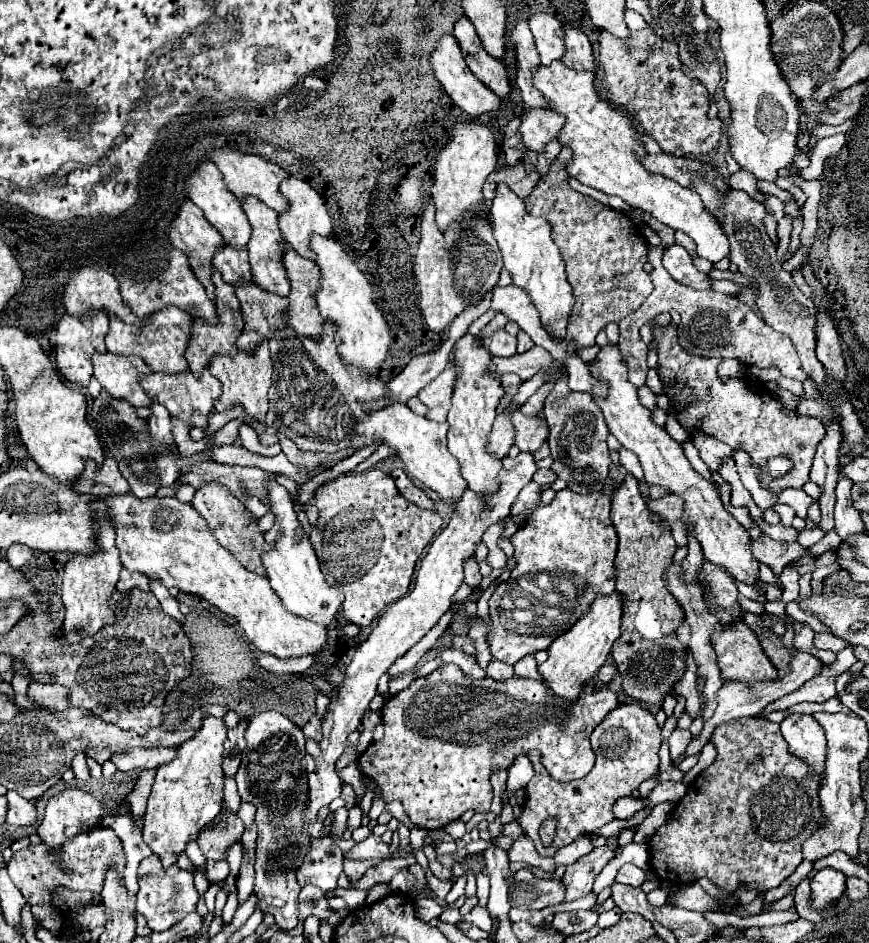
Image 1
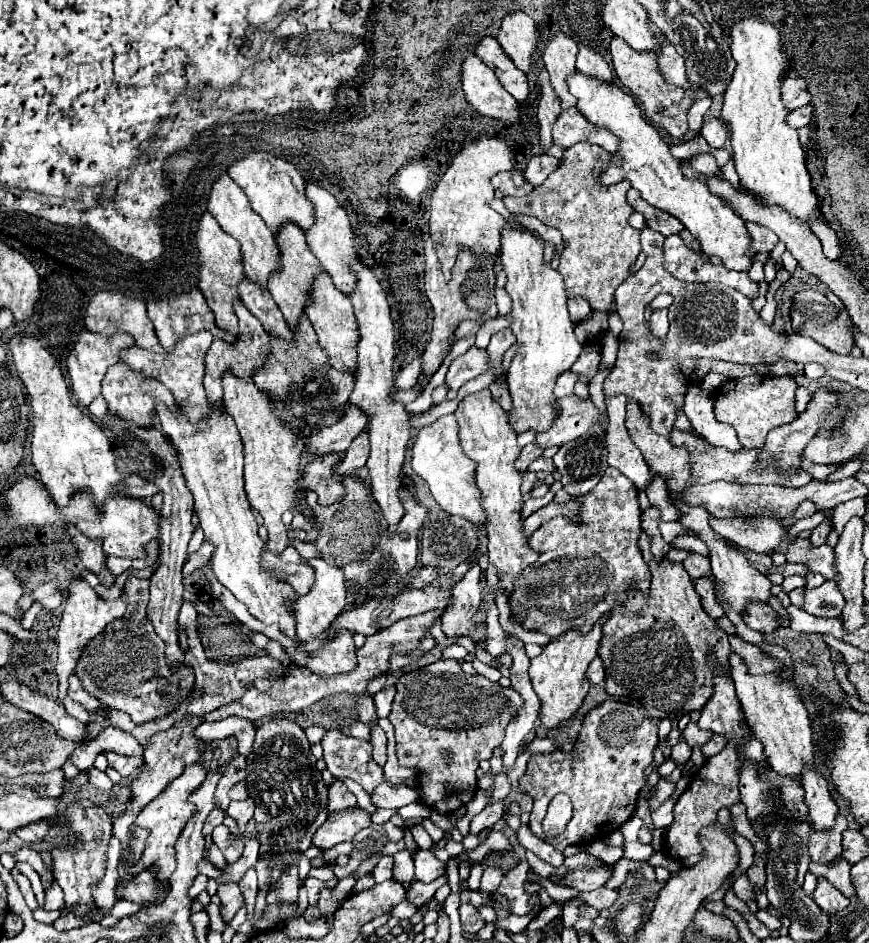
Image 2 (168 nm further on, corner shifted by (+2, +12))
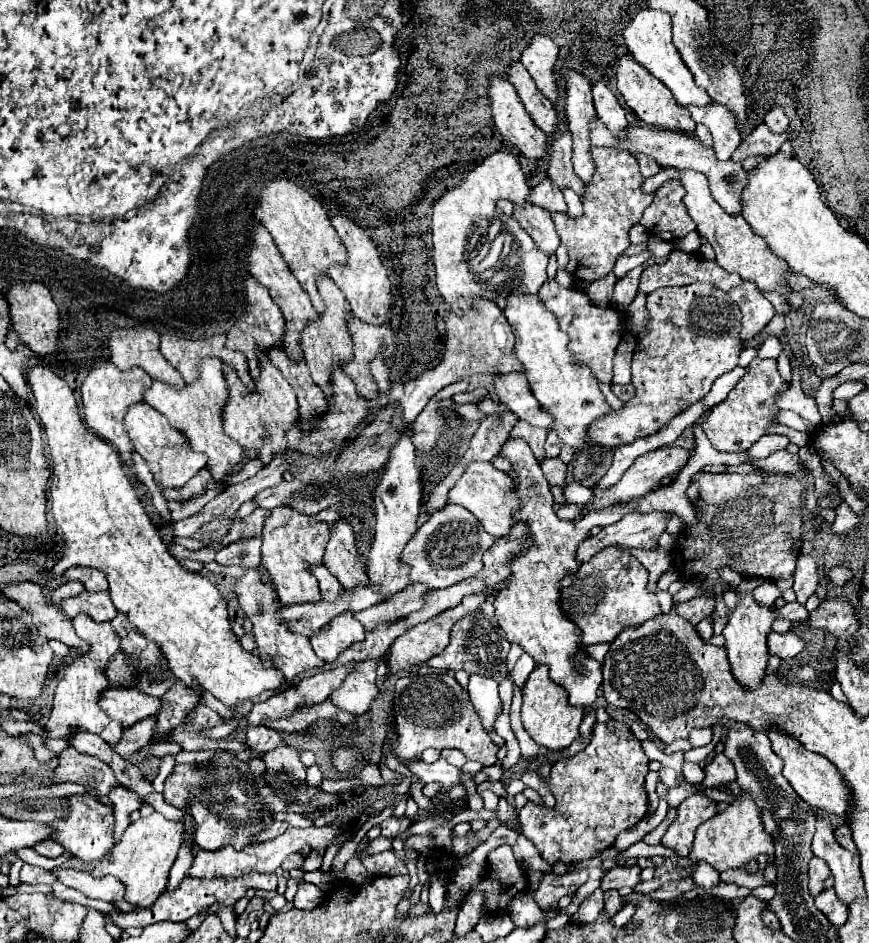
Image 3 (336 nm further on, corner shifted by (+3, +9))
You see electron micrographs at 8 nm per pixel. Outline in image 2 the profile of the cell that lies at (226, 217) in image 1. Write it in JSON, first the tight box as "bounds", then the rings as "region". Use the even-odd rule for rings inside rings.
{"bounds":[207,174,279,286],"region":[[[221,174],[207,198],[207,210],[213,214],[213,218],[217,220],[217,224],[235,240],[239,240],[241,244],[241,252],[243,252],[243,268],[245,268],[245,276],[253,282],[259,282],[263,286],[267,286],[267,276],[279,266],[279,250],[275,246],[275,238],[273,232],[267,228],[267,224],[263,224],[261,216],[255,214],[249,206],[249,200],[245,196],[245,192],[227,176]]]}

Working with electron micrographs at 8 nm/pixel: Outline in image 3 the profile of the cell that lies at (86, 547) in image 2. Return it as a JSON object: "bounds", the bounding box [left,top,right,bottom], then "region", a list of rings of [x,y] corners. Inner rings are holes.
{"bounds":[28,365,286,709],"region":[[[40,365],[30,371],[28,383],[36,399],[36,413],[40,415],[40,421],[44,425],[48,453],[52,459],[52,515],[66,539],[64,557],[56,563],[54,575],[62,575],[66,569],[76,565],[102,571],[108,577],[110,597],[116,609],[124,613],[132,625],[136,625],[148,639],[152,639],[160,647],[174,675],[188,687],[196,685],[200,691],[212,693],[226,707],[232,709],[240,701],[254,699],[264,691],[278,691],[286,683],[282,671],[278,671],[276,667],[264,667],[260,657],[242,649],[238,637],[232,631],[226,601],[220,591],[204,575],[186,569],[172,557],[150,517],[146,515],[146,509],[140,503],[132,481],[126,477],[118,451],[114,451],[114,447],[110,447],[102,437],[98,437],[84,425],[76,397],[66,381],[52,373],[48,367]]]}

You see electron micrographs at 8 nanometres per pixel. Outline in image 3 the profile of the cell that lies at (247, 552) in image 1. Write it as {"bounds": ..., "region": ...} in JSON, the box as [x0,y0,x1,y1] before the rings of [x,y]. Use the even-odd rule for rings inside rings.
{"bounds":[312,565,344,603],"region":[[[322,565],[312,567],[312,571],[314,571],[314,575],[316,575],[318,583],[320,583],[322,599],[328,601],[328,603],[330,603],[330,601],[336,601],[336,597],[344,591],[344,587],[338,583],[338,579],[336,579],[326,567],[322,567]]]}

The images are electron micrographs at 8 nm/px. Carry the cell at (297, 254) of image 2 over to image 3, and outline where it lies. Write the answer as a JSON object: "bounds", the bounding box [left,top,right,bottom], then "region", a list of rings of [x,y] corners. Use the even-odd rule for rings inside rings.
{"bounds":[302,275,354,399],"region":[[[320,275],[318,277],[318,291],[322,295],[322,299],[326,301],[326,313],[318,315],[318,321],[310,323],[304,333],[302,333],[302,349],[304,349],[304,357],[306,357],[306,365],[310,371],[310,377],[314,379],[314,383],[318,387],[322,387],[324,395],[328,399],[334,397],[332,391],[332,369],[336,367],[344,367],[346,359],[354,359],[354,351],[352,351],[352,339],[350,339],[350,331],[346,327],[346,315],[350,315],[350,303],[346,297],[342,297],[342,291],[334,285],[334,281],[328,275]]]}

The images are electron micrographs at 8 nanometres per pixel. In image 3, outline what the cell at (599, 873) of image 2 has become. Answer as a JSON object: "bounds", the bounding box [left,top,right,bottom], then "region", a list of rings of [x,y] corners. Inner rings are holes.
{"bounds":[602,865,642,891],"region":[[[618,865],[618,867],[610,869],[606,873],[606,877],[602,879],[602,891],[622,889],[622,887],[634,887],[636,883],[640,883],[640,871],[642,869],[638,865],[632,865],[632,867]]]}

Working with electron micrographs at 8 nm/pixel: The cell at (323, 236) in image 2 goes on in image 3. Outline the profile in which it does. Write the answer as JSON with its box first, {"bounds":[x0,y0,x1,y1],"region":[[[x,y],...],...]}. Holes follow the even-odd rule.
{"bounds":[328,217,394,325],"region":[[[332,217],[332,225],[334,225],[336,233],[340,235],[342,243],[346,245],[348,265],[346,267],[330,267],[328,275],[342,289],[342,293],[346,295],[346,299],[352,305],[352,313],[358,319],[362,319],[364,323],[372,323],[372,325],[390,323],[392,307],[394,307],[392,305],[394,303],[392,281],[388,277],[388,269],[380,261],[380,249],[372,243],[372,239],[364,233],[364,229],[354,225],[348,217]]]}

